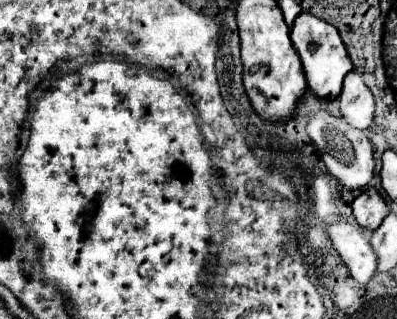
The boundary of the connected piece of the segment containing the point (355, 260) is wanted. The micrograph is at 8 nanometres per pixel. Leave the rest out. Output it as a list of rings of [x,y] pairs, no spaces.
[[[334,223],[328,227],[328,235],[332,239],[334,249],[348,265],[350,275],[360,283],[368,283],[378,269],[378,257],[366,233],[350,223]]]

